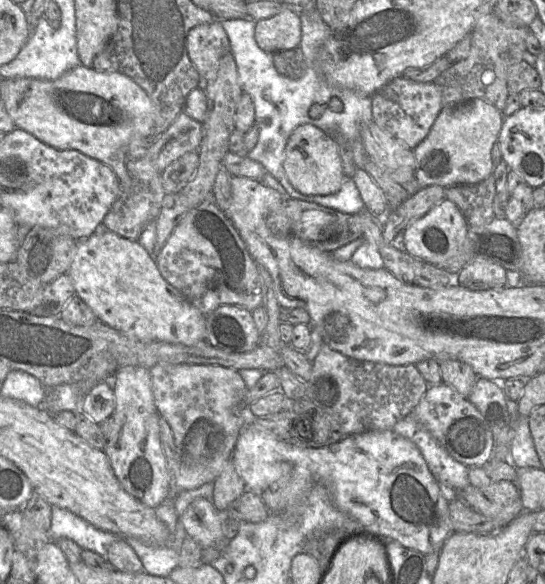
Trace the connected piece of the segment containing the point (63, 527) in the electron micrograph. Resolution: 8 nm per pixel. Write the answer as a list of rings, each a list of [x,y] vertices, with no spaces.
[[[52,506],[51,509],[51,536],[53,540],[71,539],[82,549],[91,550],[104,557],[109,546],[119,539],[119,536],[98,529],[83,518],[58,506]]]

